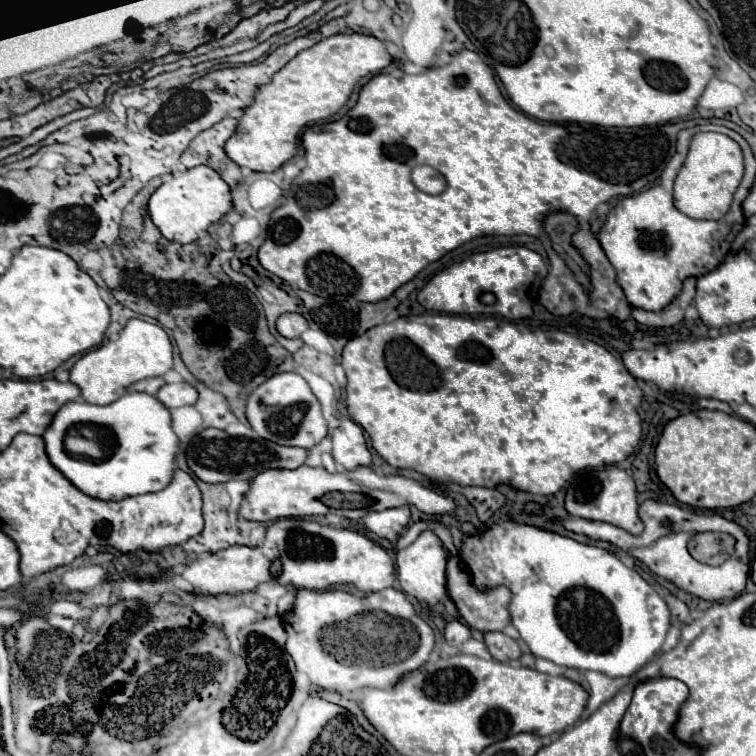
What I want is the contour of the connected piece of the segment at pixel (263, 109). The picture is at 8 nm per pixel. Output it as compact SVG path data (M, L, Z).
M335 34L299 52L269 84L259 88L255 104L245 110L235 136L225 144L227 156L243 168L275 172L297 154L297 142L307 124L337 114L361 78L379 74L391 62L385 42L369 34Z

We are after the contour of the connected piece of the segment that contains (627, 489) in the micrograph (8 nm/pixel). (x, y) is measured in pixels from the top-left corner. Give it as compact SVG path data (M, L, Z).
M607 466L607 468L599 468L599 470L585 470L579 472L565 494L565 510L573 516L579 518L587 518L587 520L599 520L599 522L607 522L613 526L619 526L631 534L641 534L643 532L643 522L637 514L637 490L635 490L635 482L633 478L617 468L617 466Z

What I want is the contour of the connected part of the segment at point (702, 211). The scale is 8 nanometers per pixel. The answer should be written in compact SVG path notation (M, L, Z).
M715 132L695 134L689 146L689 154L675 180L675 208L689 218L719 220L731 206L733 192L743 178L743 154L739 144L729 136Z

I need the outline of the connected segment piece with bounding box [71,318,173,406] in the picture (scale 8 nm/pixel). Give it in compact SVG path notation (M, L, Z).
M131 318L121 336L113 342L107 342L87 354L83 354L75 366L71 368L71 382L81 388L81 396L89 404L111 404L123 394L133 382L145 380L149 376L163 376L173 368L173 348L167 332L153 322L145 322L141 318Z

